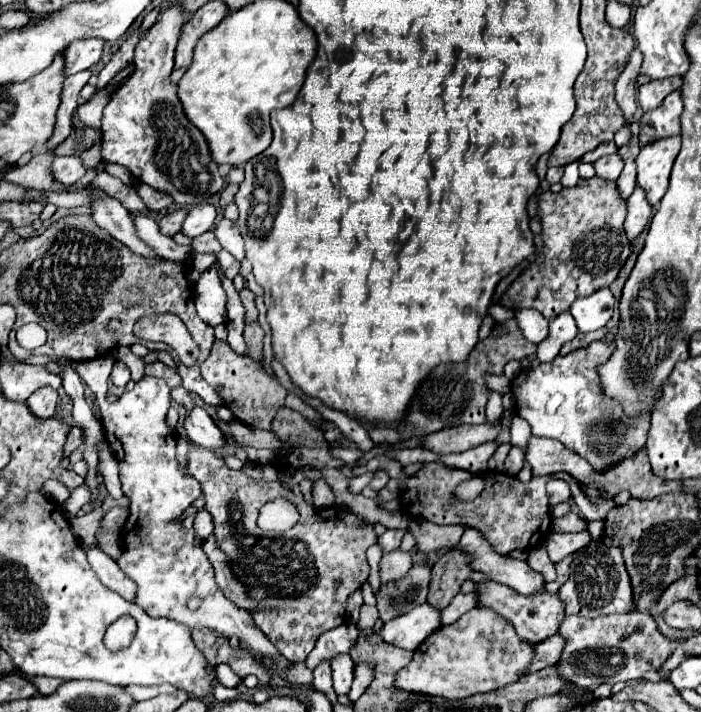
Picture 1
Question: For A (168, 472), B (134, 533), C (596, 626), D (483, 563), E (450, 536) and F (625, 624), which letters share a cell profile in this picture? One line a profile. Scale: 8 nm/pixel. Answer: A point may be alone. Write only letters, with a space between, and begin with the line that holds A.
A B
C F
D
E

